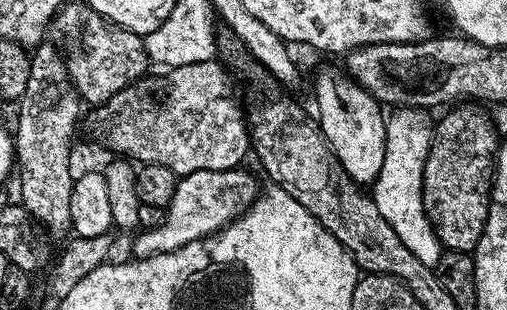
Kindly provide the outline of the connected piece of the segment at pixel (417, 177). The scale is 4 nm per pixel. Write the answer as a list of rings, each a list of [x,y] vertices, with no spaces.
[[[398,108],[395,113],[395,116],[387,117],[384,166],[374,180],[372,195],[380,214],[388,220],[404,246],[408,246],[420,262],[434,267],[438,264],[442,247],[423,208],[423,172],[430,153],[432,132],[428,124],[426,128],[425,111]]]

